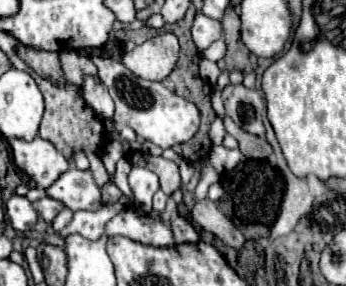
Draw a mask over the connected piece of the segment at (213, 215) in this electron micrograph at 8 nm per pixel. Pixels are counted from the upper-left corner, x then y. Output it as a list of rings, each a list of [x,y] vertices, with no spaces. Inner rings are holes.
[[[200,200],[194,204],[192,212],[192,222],[196,226],[200,226],[206,232],[212,232],[216,238],[220,238],[224,244],[232,246],[232,248],[242,248],[244,244],[244,234],[216,208],[216,204],[212,200]]]

